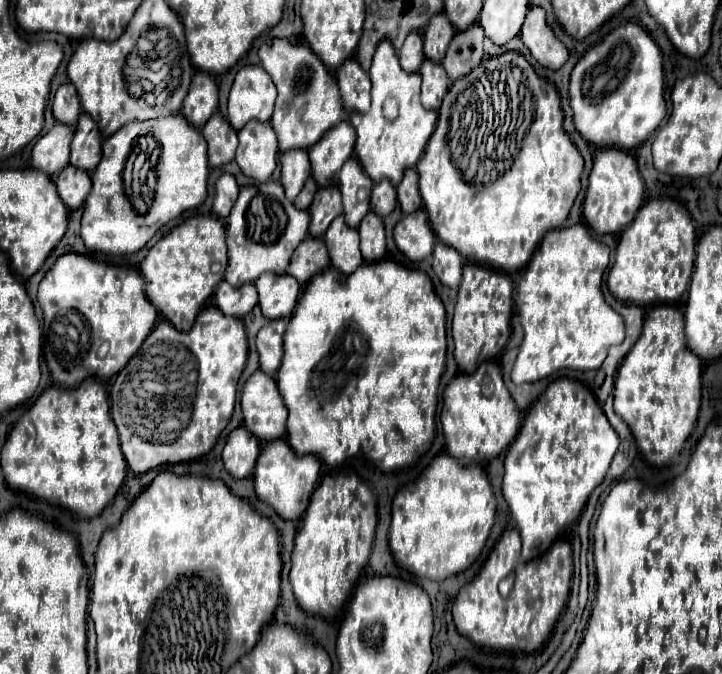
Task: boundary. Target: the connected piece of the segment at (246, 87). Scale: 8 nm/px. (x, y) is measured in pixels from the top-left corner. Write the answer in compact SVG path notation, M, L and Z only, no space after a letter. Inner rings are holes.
M245 65L237 71L231 93L229 93L229 123L235 129L241 129L247 121L257 119L261 123L267 123L273 115L273 105L275 105L275 97L277 97L277 87L271 79L271 75L267 75L267 71L263 71L261 65Z

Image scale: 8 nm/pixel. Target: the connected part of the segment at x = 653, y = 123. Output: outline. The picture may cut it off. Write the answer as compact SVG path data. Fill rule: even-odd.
M627 21L587 49L571 71L569 97L573 123L589 143L625 151L639 147L667 113L663 101L663 55L649 31L635 21Z

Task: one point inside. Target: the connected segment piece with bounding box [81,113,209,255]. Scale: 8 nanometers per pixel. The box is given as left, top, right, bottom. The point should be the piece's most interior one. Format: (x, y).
(110, 224)

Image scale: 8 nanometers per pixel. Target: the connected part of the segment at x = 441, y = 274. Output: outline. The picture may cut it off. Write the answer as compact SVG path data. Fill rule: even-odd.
M435 243L433 251L433 271L447 287L459 287L461 283L461 269L465 259L455 251L455 247L447 247L443 243Z

